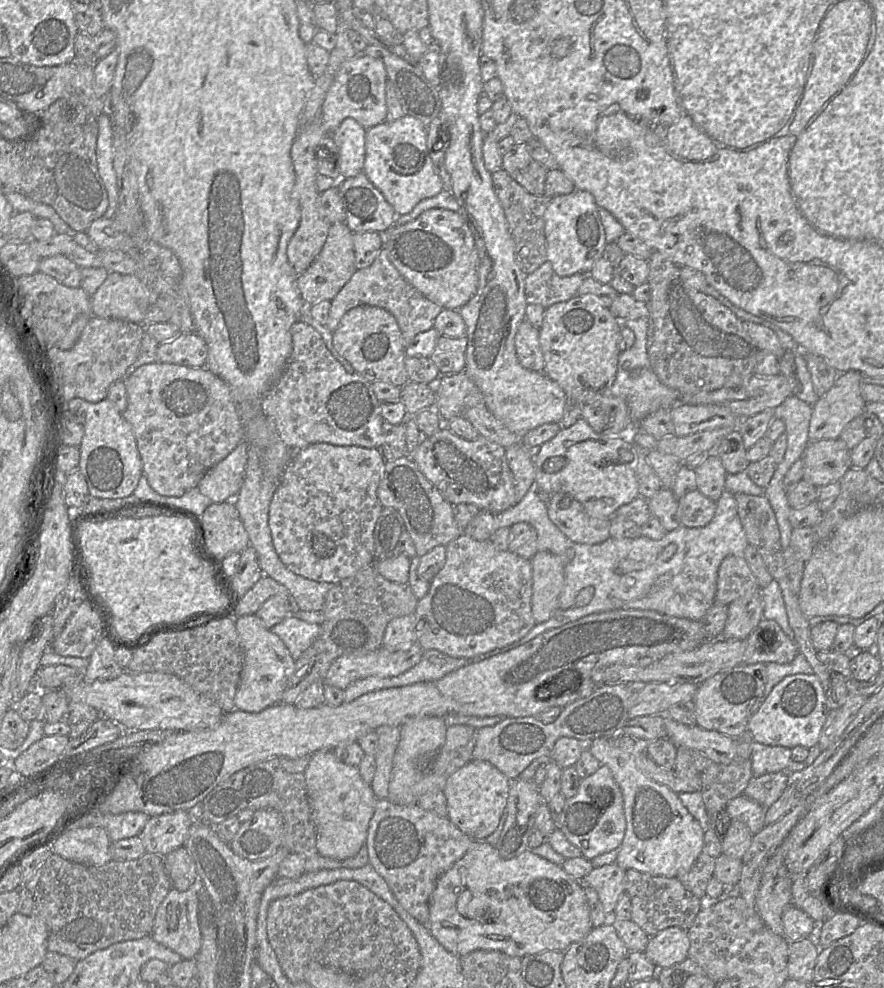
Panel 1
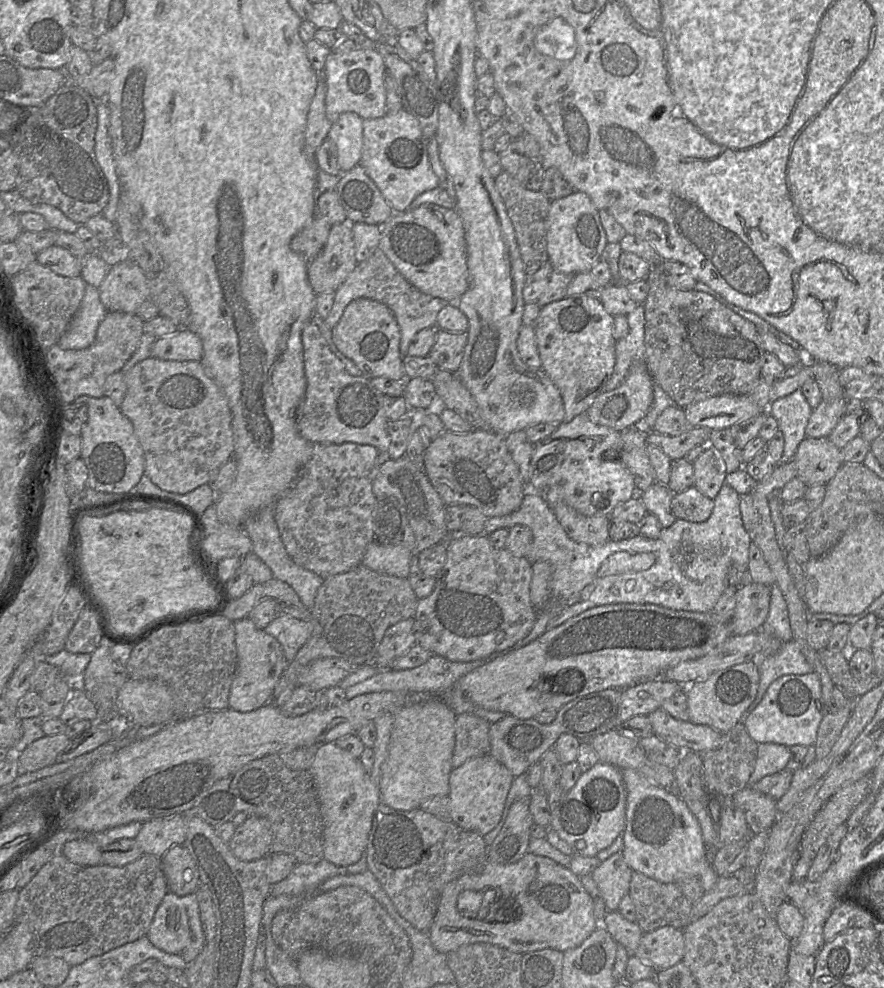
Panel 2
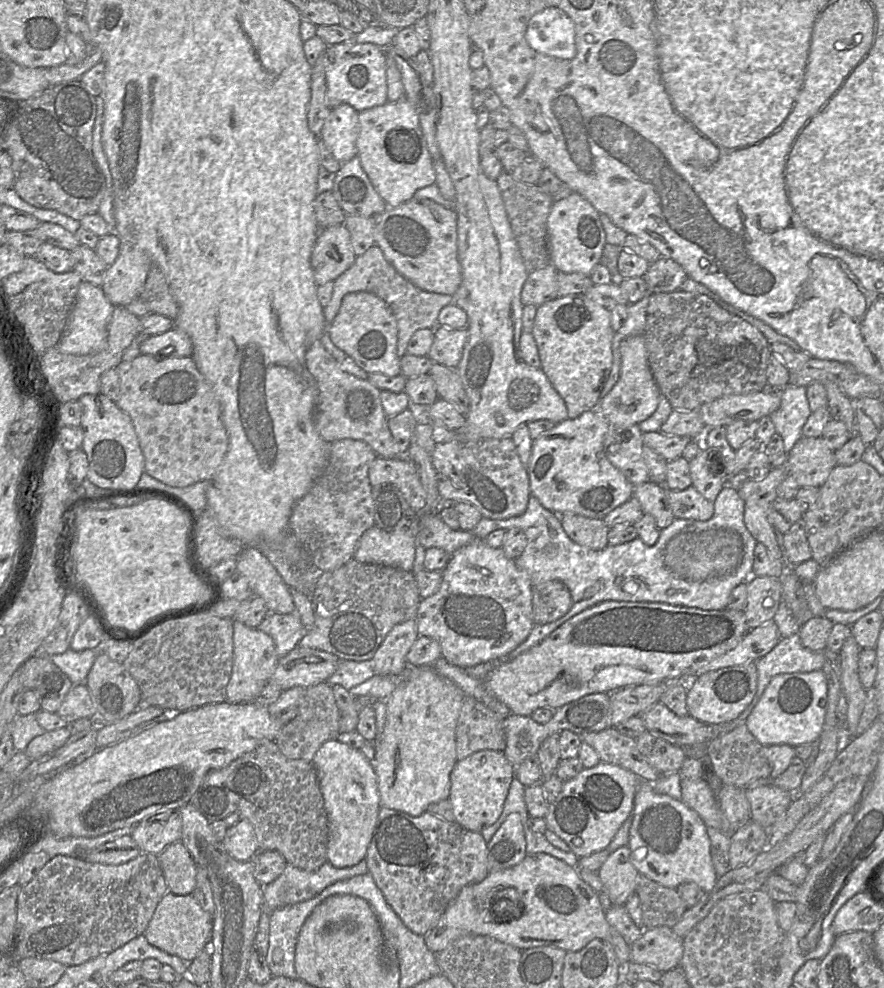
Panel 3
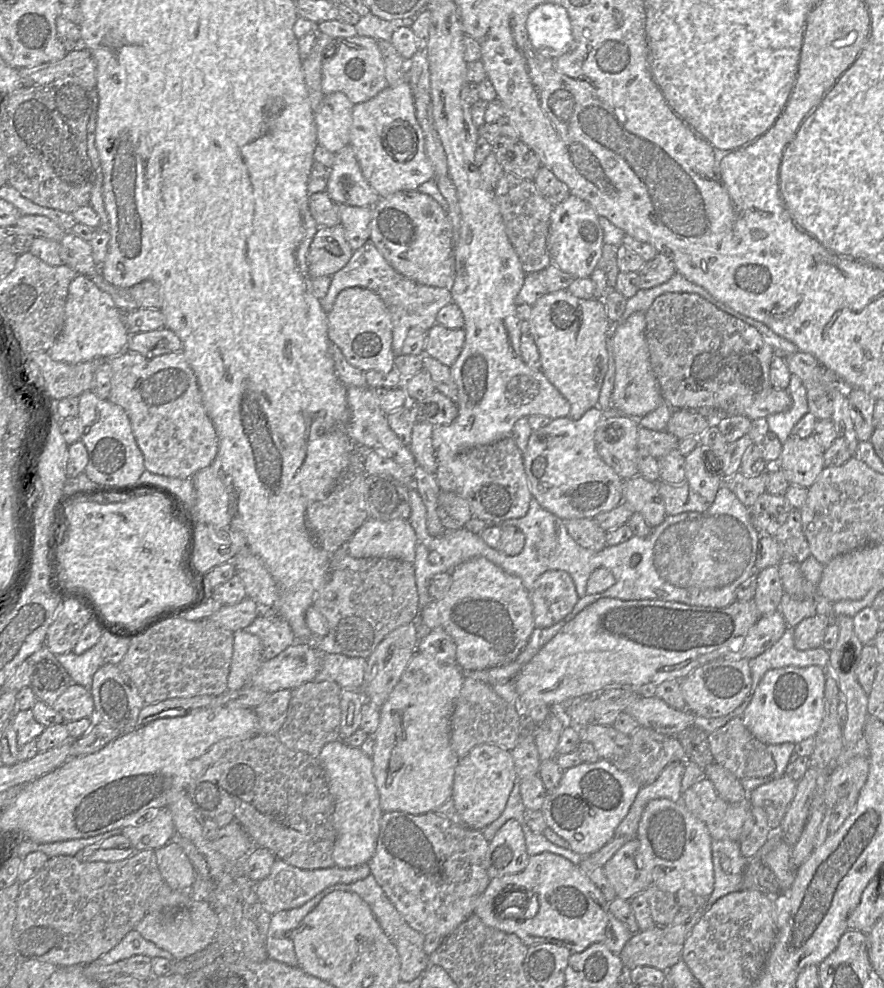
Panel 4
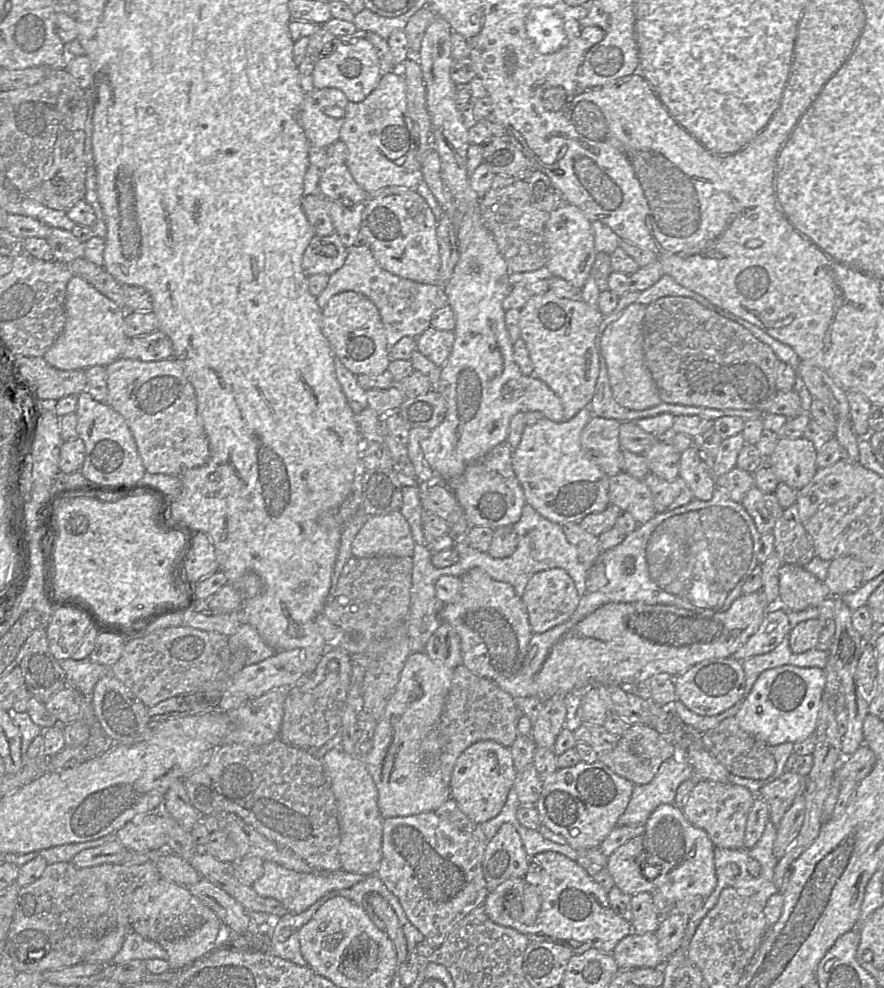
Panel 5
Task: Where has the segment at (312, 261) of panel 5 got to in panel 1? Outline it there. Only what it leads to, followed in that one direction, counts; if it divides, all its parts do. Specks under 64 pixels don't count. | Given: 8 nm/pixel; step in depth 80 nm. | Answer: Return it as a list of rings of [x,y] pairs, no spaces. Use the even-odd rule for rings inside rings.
[[[346,223],[330,225],[325,244],[309,268],[298,275],[297,287],[306,306],[321,300],[332,300],[356,271],[353,232]]]

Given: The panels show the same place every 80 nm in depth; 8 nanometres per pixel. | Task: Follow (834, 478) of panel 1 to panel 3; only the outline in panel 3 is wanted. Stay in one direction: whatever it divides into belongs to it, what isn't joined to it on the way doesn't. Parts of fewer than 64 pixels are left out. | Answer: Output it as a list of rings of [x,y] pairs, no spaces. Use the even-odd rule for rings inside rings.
[[[803,436],[787,454],[786,467],[788,469],[788,475],[793,476],[800,487],[820,488],[837,465],[834,452],[828,447],[822,437]]]

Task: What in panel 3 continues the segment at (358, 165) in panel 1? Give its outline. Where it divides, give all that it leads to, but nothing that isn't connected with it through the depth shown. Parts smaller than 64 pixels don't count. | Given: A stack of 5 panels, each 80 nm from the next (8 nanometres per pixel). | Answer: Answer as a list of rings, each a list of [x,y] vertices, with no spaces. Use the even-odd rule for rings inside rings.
[[[342,103],[330,109],[318,136],[333,157],[345,163],[357,156],[358,133],[358,112],[349,104]]]

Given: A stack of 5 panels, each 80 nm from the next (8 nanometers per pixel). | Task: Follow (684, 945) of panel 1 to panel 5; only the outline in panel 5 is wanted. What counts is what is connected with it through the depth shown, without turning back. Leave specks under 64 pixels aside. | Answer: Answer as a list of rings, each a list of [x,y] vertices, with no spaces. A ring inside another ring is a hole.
[[[655,932],[631,933],[618,942],[611,954],[619,969],[662,968],[670,956],[659,947]]]

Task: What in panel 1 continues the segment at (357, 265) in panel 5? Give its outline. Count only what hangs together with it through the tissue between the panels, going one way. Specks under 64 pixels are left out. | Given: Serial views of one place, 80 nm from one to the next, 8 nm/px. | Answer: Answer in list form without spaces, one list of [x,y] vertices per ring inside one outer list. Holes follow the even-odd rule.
[[[384,247],[374,262],[367,268],[357,269],[331,300],[328,322],[325,326],[333,332],[344,314],[359,305],[375,306],[390,312],[398,323],[405,348],[411,344],[417,334],[434,328],[435,319],[443,310],[441,306],[424,297],[399,273]]]

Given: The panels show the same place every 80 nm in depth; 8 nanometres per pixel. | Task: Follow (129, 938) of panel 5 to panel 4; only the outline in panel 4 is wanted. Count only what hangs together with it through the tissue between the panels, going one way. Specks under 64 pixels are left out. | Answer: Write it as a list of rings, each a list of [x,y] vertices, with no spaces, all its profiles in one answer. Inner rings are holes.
[[[131,930],[112,950],[96,959],[95,962],[101,965],[110,965],[125,961],[135,955],[165,958],[171,962],[177,961],[172,954],[144,939],[139,932]]]

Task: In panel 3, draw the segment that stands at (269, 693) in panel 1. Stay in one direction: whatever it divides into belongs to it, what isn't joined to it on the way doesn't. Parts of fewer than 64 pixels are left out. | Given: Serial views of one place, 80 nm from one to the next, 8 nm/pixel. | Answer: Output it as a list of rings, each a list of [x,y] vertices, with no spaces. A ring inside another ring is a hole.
[[[233,621],[233,663],[230,680],[226,686],[227,702],[251,703],[268,684],[278,662],[274,641],[264,632]]]

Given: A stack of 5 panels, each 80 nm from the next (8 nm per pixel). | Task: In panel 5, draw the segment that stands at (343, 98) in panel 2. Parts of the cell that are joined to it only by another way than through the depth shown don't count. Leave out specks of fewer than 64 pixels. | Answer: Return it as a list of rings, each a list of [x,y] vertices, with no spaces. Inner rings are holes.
[[[359,32],[352,37],[334,38],[334,45],[318,59],[312,72],[315,89],[337,88],[350,102],[363,101],[377,87],[381,76],[376,51],[364,34]]]

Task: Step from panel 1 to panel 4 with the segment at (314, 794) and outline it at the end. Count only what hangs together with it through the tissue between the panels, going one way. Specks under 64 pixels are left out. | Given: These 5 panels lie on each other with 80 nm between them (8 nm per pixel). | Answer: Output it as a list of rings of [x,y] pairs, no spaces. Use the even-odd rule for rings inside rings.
[[[342,741],[327,743],[321,750],[320,761],[334,801],[333,826],[336,840],[333,861],[338,868],[352,868],[368,864],[376,851],[380,833],[382,810],[373,775],[372,759],[359,747],[350,747]]]

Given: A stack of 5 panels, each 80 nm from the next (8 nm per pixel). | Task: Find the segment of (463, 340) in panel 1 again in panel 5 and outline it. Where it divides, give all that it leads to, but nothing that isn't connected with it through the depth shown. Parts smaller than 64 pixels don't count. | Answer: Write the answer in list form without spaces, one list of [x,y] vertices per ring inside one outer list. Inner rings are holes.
[[[430,326],[417,336],[417,350],[441,367],[451,353],[454,340],[454,331]]]

